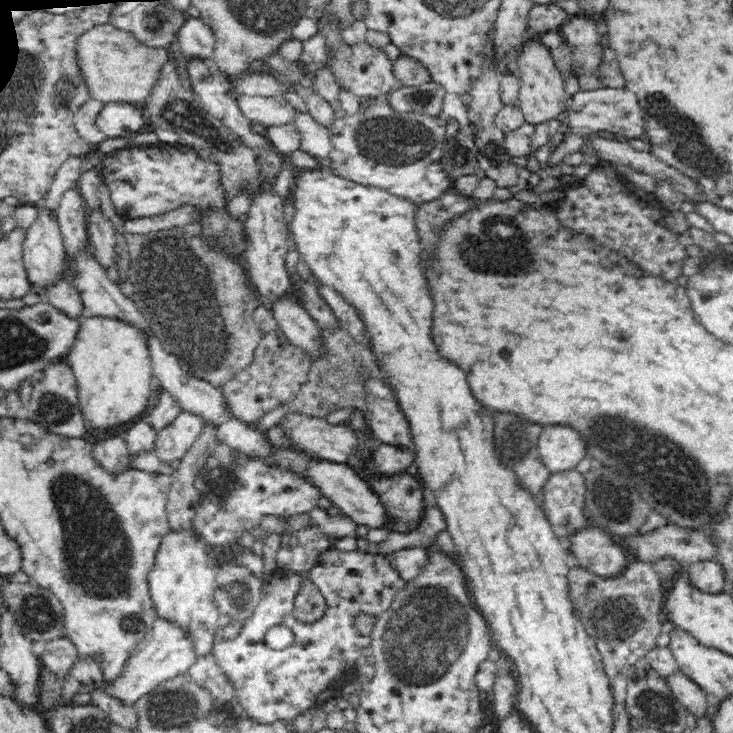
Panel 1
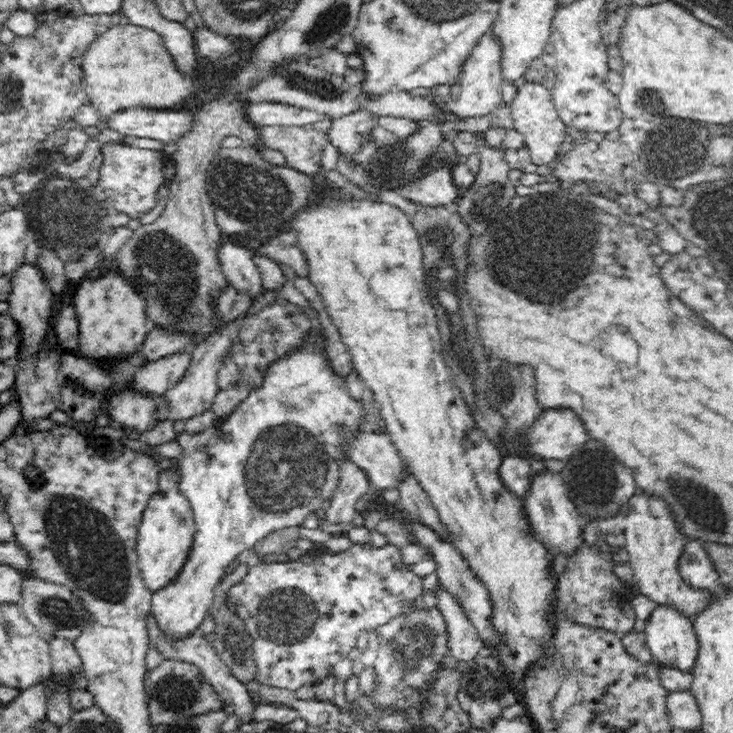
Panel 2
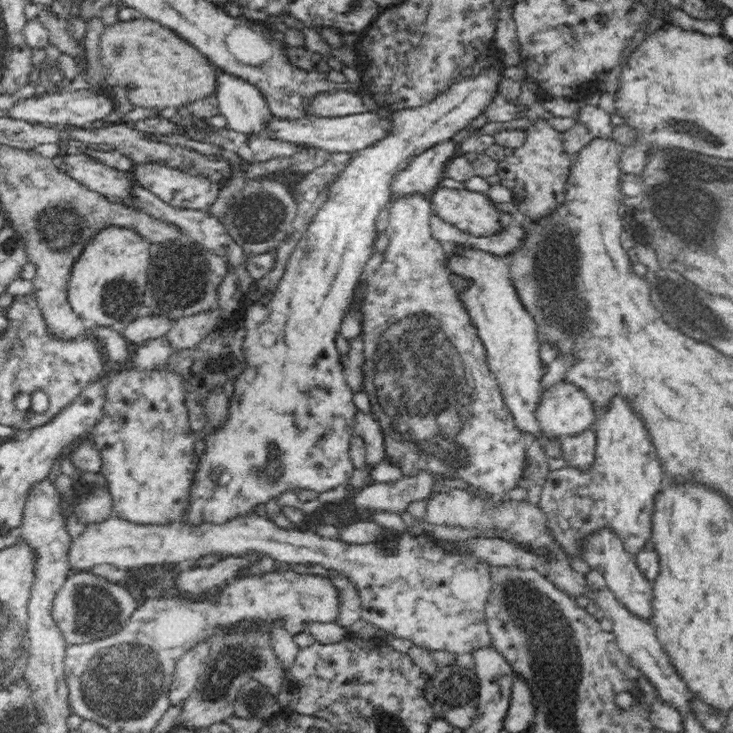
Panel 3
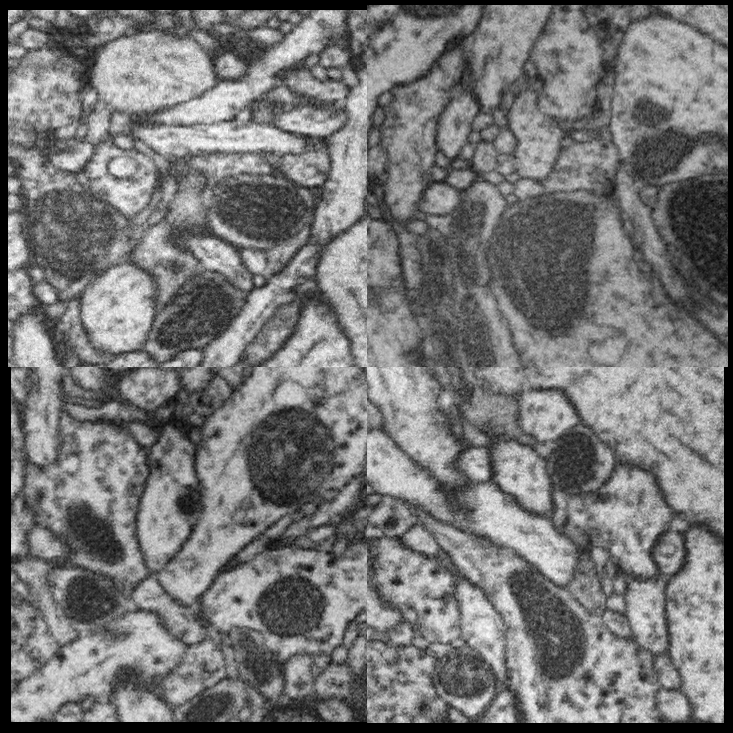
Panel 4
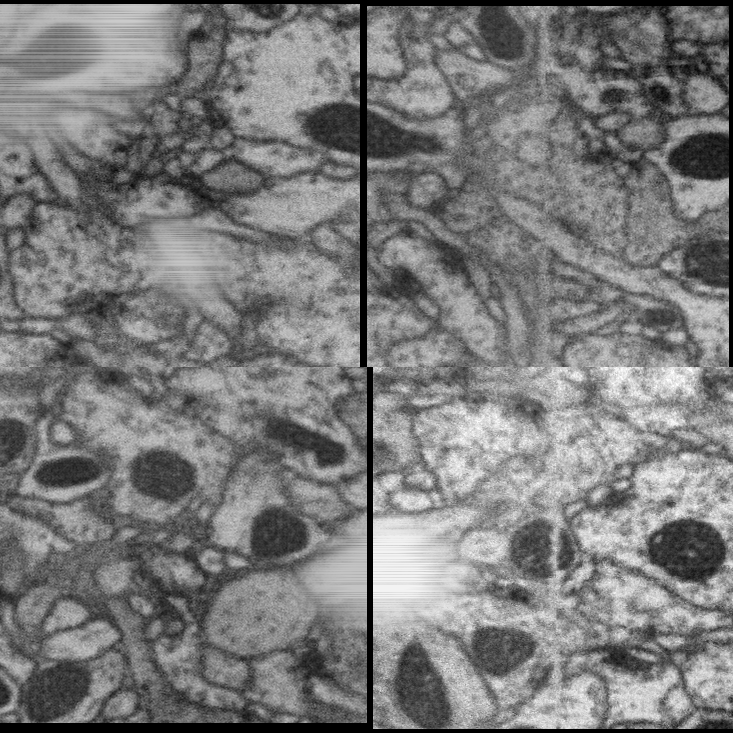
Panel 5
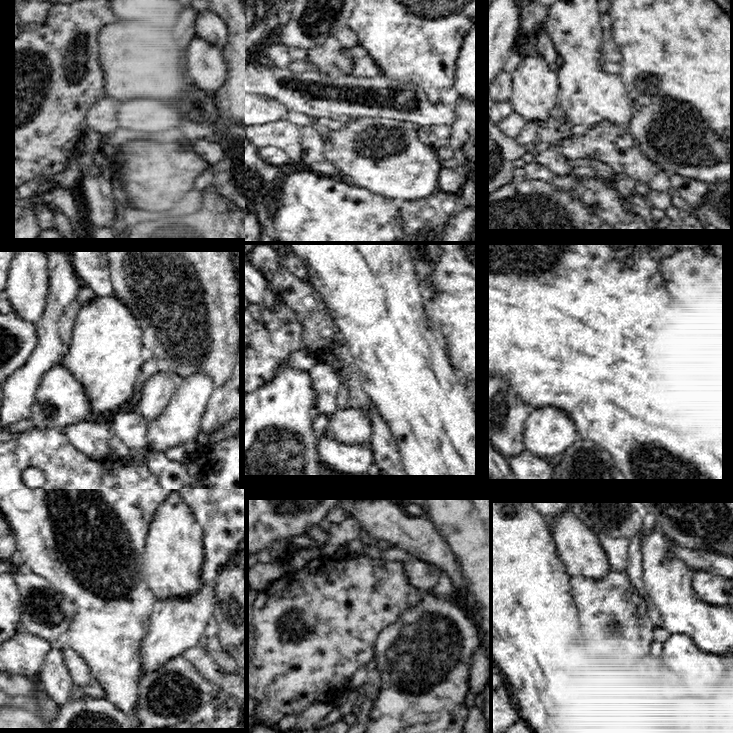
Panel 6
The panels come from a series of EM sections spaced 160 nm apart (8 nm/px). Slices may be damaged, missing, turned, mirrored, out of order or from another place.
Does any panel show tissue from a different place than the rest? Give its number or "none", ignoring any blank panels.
5

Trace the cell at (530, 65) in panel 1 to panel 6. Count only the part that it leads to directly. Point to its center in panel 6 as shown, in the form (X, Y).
(536, 86)

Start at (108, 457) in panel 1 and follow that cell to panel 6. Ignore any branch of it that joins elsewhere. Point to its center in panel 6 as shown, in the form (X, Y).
(93, 439)

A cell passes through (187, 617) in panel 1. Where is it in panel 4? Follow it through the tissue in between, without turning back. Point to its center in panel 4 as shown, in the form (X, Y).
(171, 503)

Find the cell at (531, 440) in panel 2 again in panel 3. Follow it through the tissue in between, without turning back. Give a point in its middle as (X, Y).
(566, 411)

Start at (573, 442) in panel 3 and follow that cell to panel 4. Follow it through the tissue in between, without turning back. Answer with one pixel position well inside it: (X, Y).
(581, 464)

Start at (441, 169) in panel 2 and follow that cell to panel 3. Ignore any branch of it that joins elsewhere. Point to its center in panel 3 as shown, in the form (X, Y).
(473, 213)

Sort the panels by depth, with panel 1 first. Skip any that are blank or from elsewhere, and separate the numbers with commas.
1, 6, 2, 4, 3

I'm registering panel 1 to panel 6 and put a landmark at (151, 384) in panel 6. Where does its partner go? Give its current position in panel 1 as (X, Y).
(157, 377)

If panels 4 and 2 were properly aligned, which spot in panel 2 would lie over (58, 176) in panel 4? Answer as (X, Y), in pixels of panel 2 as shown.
(51, 166)

